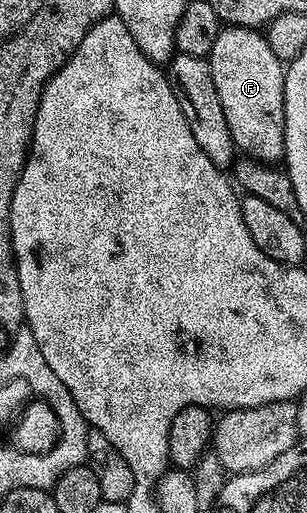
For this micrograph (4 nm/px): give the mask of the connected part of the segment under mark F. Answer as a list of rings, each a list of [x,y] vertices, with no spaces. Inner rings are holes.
[[[225,25],[215,39],[215,47],[211,47],[207,60],[211,67],[211,79],[215,79],[215,91],[219,91],[219,103],[223,103],[223,115],[227,115],[227,127],[231,131],[234,146],[254,161],[280,162],[285,156],[286,66],[275,59],[271,47],[267,47],[264,32],[238,25]]]

